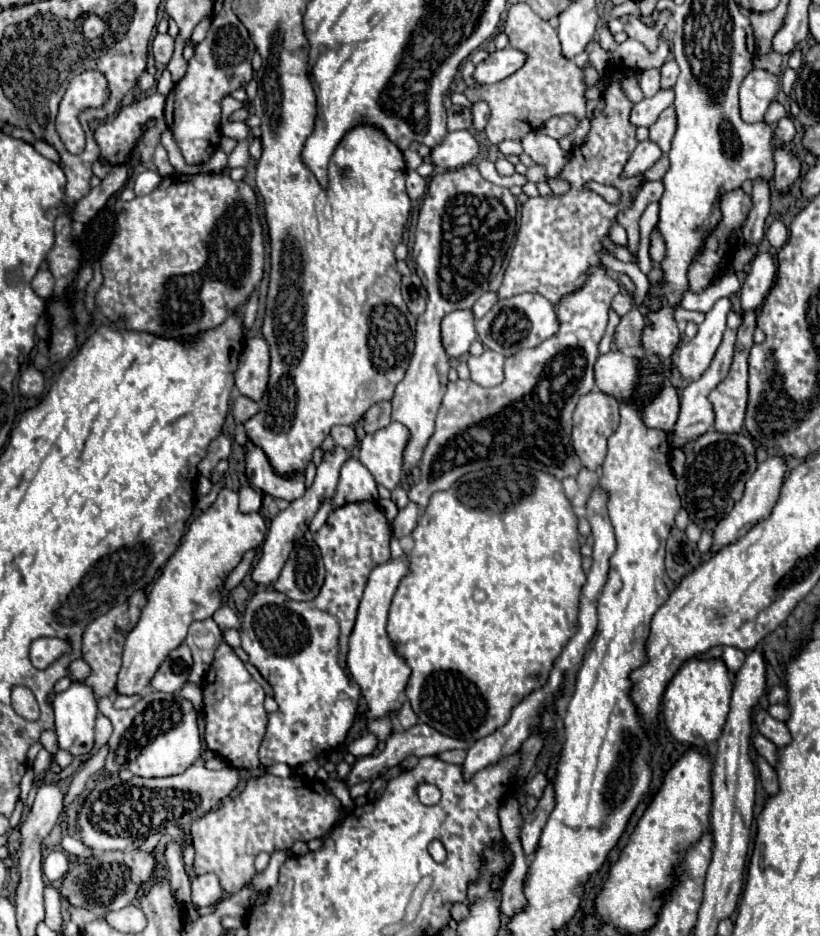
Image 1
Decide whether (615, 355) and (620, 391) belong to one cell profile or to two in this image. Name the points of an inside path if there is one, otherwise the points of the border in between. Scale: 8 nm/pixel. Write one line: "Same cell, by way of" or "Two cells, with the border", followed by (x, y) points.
Same cell, by way of (619, 373)

